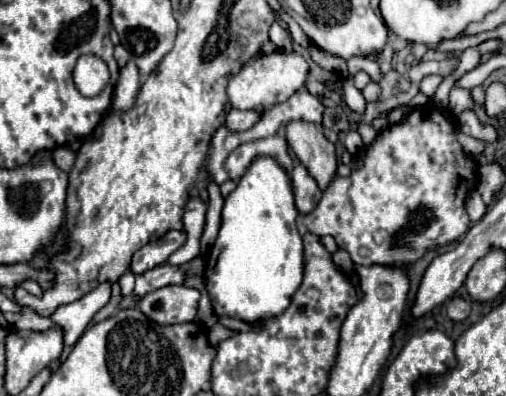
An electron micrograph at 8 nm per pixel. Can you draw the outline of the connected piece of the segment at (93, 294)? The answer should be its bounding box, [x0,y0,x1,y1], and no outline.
[49,282,111,346]

